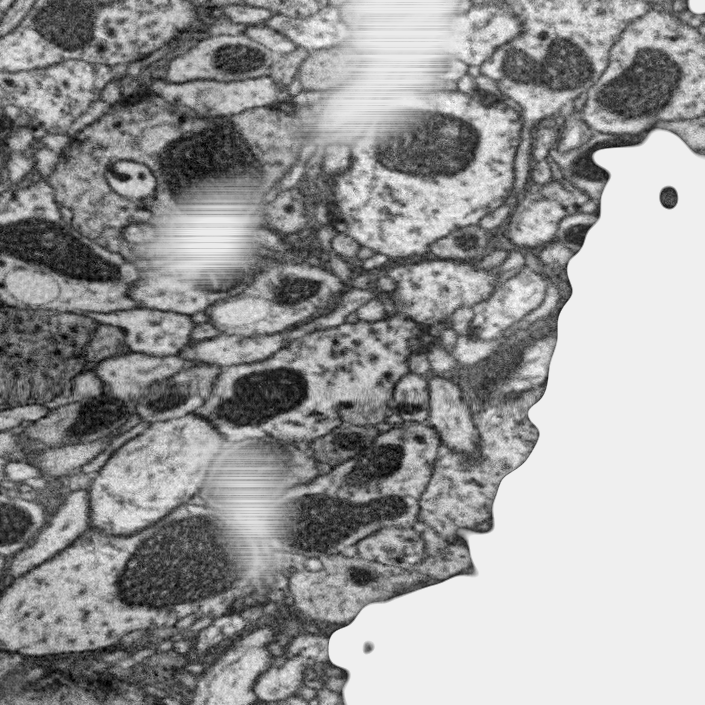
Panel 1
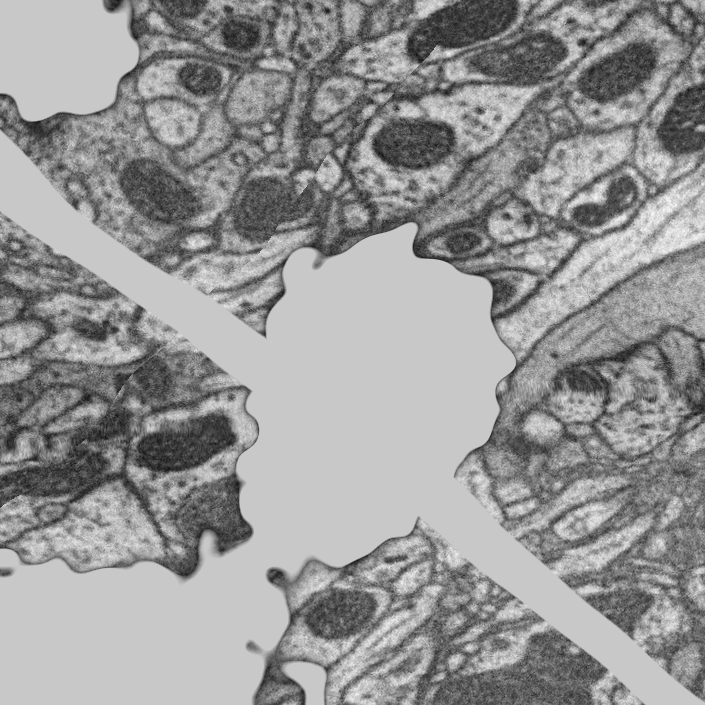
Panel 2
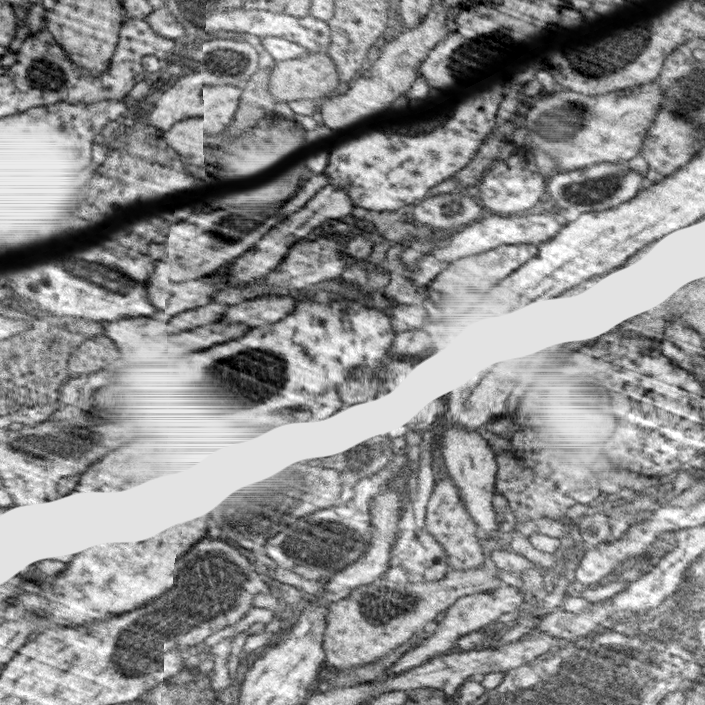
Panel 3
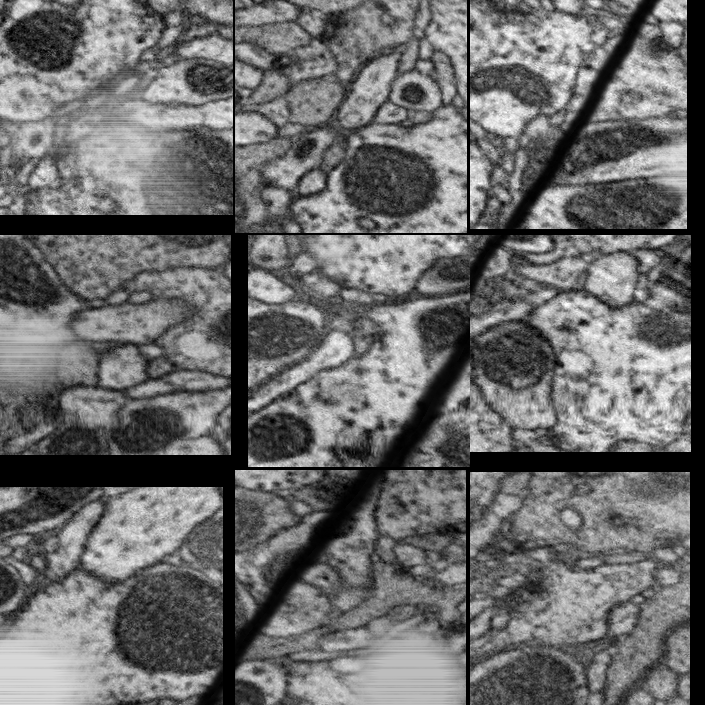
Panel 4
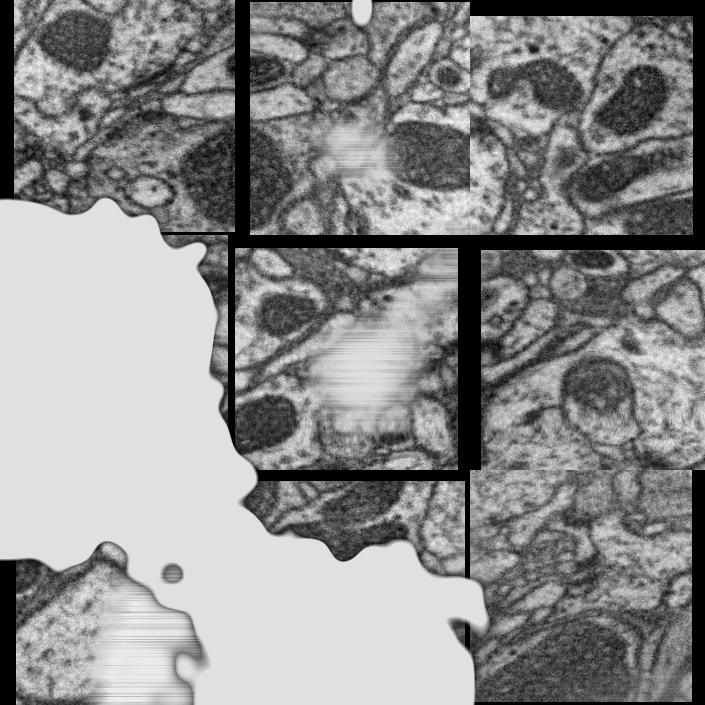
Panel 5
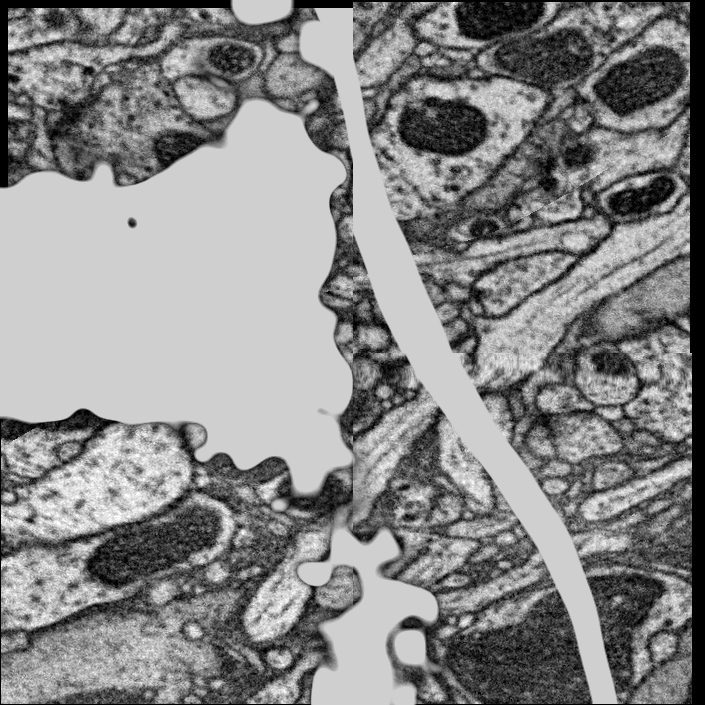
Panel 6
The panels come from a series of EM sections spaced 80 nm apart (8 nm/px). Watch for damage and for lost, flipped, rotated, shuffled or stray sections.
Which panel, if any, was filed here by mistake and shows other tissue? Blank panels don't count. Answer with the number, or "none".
none

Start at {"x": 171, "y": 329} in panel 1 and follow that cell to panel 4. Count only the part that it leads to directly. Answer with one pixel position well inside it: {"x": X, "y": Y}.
{"x": 125, "y": 367}

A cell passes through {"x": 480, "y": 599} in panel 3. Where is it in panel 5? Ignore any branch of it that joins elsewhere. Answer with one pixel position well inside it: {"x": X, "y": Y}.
{"x": 488, "y": 569}

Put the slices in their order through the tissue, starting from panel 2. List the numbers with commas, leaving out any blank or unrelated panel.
2, 6, 3, 1, 5, 4

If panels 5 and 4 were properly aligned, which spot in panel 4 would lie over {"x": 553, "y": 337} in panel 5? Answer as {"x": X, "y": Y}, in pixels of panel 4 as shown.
{"x": 475, "y": 314}

